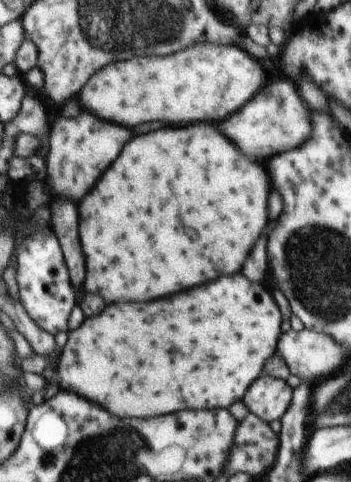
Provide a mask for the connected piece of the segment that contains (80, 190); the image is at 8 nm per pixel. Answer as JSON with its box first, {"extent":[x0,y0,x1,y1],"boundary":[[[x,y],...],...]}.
{"extent":[45,110,133,200],"boundary":[[[81,110],[79,116],[75,118],[65,118],[60,116],[57,118],[53,127],[49,128],[51,136],[48,144],[48,154],[46,157],[46,174],[45,185],[51,193],[51,188],[55,194],[59,196],[67,196],[71,200],[79,200],[83,198],[91,186],[97,182],[97,178],[103,174],[103,170],[107,170],[107,166],[119,156],[121,148],[131,140],[133,132],[123,128],[123,126],[117,126],[117,124],[111,124],[111,122],[105,122],[105,120],[99,120],[97,116],[89,114]]]}

